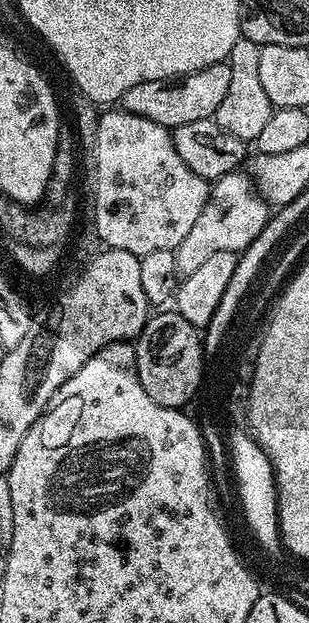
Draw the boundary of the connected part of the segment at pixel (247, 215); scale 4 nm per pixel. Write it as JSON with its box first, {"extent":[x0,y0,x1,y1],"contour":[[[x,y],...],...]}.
{"extent":[175,172,268,278],"contour":[[[239,172],[227,173],[213,182],[210,197],[199,218],[175,249],[177,271],[181,278],[192,275],[216,251],[241,253],[261,233],[268,220],[265,202],[252,190],[249,180]]]}

